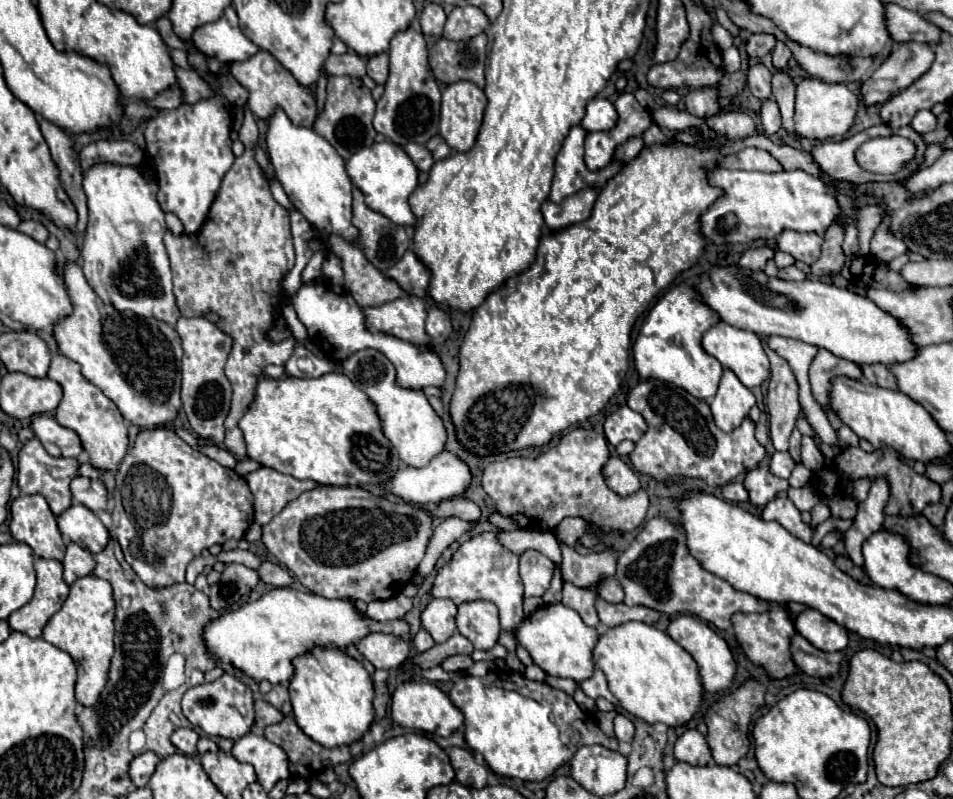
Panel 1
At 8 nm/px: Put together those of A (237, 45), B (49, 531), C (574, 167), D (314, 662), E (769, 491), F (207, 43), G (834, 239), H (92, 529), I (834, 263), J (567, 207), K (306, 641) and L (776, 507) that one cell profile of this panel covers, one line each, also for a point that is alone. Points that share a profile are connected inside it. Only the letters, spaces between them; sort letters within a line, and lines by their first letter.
A F
B
C
D
E
G I
H
J
K
L

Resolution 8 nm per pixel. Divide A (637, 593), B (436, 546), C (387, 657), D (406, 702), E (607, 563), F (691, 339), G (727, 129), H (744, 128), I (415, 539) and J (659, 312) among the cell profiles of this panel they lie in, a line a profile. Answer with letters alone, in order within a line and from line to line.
A
B
C
D
E
F J
G H
I

